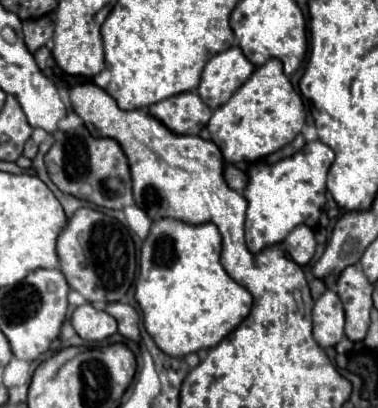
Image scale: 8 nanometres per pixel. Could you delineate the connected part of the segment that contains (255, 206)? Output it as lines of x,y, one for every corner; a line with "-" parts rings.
313,141
275,165
259,161
247,169
249,183
243,191
249,201
245,217
245,239
251,253
259,253
273,243
281,243
287,233
291,233
291,229
301,223
309,227
317,225
319,215
325,207
325,179
333,159
335,155
327,145

